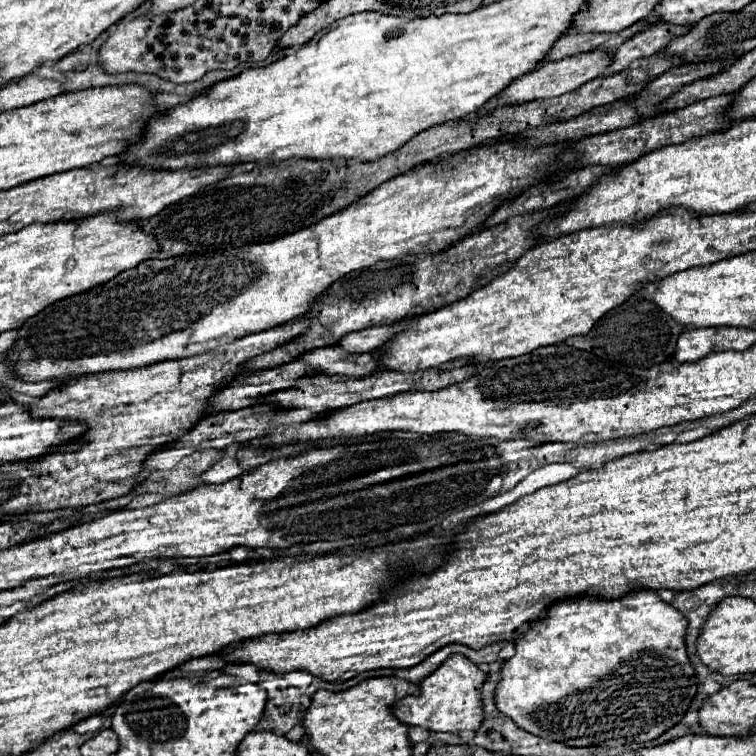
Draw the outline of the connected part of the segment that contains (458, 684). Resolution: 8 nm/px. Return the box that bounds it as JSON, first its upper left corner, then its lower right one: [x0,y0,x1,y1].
[392,654,486,732]

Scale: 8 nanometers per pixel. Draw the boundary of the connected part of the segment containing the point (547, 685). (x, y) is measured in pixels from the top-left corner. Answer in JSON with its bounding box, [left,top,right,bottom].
[494,590,696,748]

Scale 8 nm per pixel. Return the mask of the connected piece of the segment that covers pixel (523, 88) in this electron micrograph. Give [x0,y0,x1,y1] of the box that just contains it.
[482,50,610,112]

